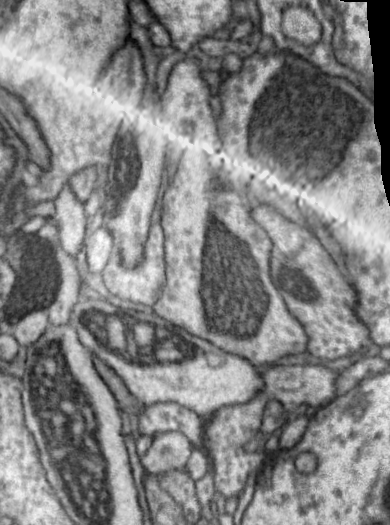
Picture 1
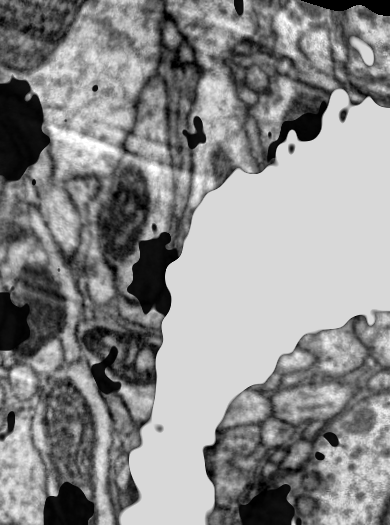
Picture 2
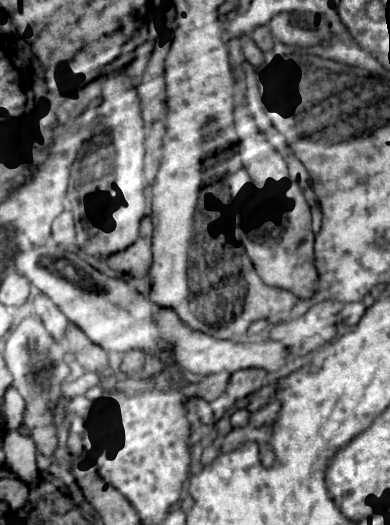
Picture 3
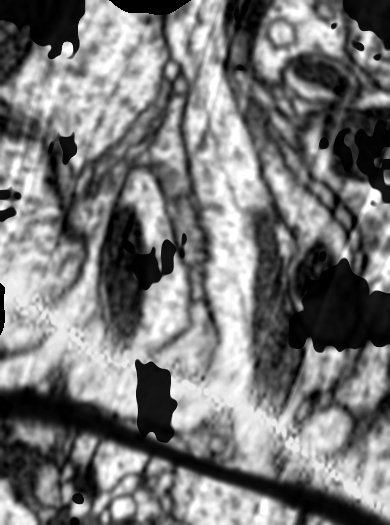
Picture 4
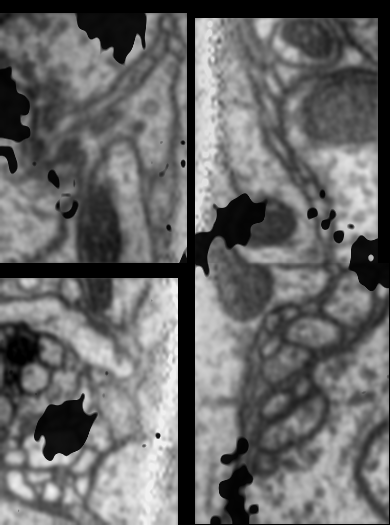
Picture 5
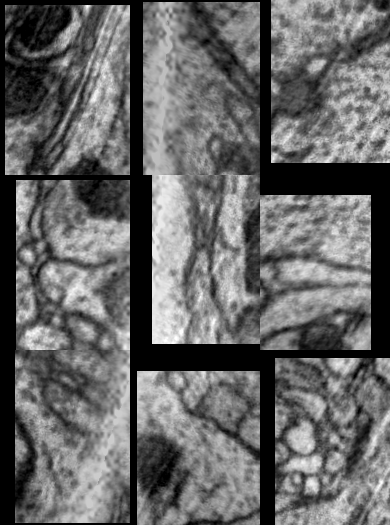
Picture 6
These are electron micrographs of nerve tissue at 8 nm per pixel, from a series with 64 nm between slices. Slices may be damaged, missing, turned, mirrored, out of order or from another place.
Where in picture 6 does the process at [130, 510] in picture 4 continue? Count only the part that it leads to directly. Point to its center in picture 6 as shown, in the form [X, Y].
[311, 488]

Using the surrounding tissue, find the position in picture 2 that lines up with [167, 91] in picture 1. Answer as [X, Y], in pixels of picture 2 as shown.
[195, 110]

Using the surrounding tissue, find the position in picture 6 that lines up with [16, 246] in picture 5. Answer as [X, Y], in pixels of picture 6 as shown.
[316, 240]

